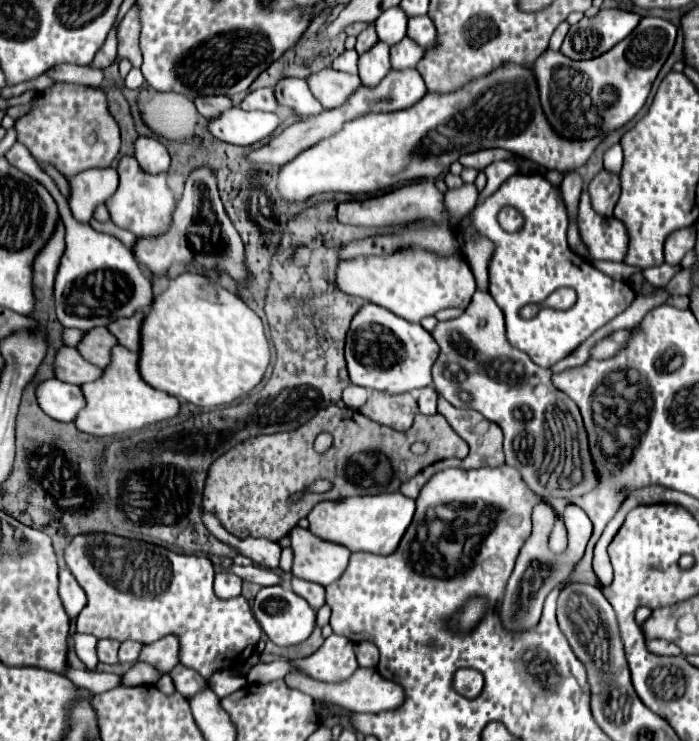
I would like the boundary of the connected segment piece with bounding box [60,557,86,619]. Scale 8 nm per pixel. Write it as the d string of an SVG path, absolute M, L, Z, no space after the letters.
M60 557L60 599L62 599L64 611L68 613L70 619L76 619L78 613L86 605L86 593L74 581L74 575L70 573L70 569L66 567L66 563L64 563L62 557Z

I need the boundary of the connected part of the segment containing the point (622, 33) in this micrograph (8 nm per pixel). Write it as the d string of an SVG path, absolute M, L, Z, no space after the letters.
M602 9L596 17L584 17L572 25L560 51L576 61L594 59L628 37L638 21L640 15L636 13L622 9Z

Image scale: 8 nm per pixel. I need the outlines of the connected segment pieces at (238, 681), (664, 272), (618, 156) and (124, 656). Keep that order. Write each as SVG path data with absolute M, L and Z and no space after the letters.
M218 671L208 679L208 683L210 683L212 691L222 699L222 697L242 689L246 685L246 679L244 677L232 677L228 671Z
M664 263L664 265L660 265L660 267L644 269L644 277L646 277L646 281L648 281L652 287L664 287L664 285L668 285L668 281L678 273L676 269L680 269L680 267L678 267L678 265L672 267L672 265Z
M612 145L604 153L604 169L608 173L620 173L622 169L622 147L620 145Z
M124 641L120 645L118 651L118 659L120 663L134 663L138 659L138 653L142 649L142 643L136 643L136 641Z

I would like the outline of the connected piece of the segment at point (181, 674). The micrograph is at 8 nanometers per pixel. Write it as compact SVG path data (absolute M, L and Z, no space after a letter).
M180 663L170 671L170 677L172 677L174 685L178 687L178 693L182 693L184 697L192 697L206 687L206 679L200 673L196 673L194 669L188 669Z

